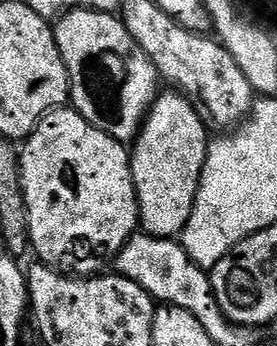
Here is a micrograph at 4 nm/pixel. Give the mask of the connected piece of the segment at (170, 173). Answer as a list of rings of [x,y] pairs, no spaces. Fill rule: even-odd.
[[[179,92],[168,93],[172,94],[157,93],[130,150],[132,179],[140,205],[139,225],[143,233],[153,234],[155,238],[183,235],[190,212],[196,206],[196,193],[210,141],[208,127],[188,99]]]

